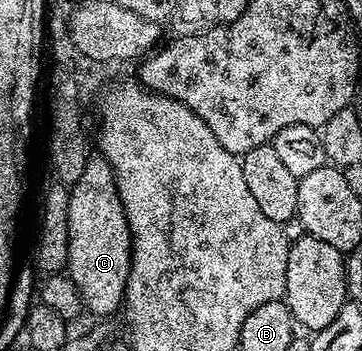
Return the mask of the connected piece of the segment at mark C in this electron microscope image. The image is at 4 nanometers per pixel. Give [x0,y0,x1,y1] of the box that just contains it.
[66,153,132,315]

